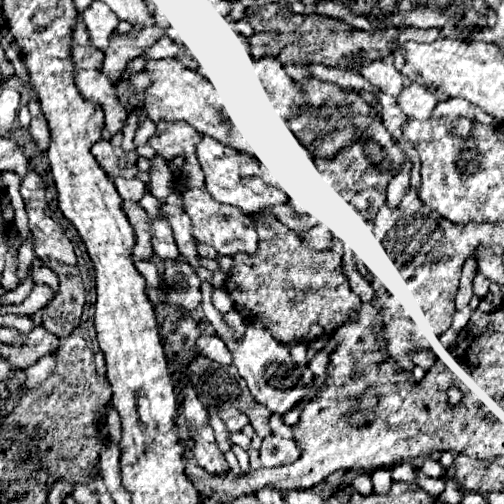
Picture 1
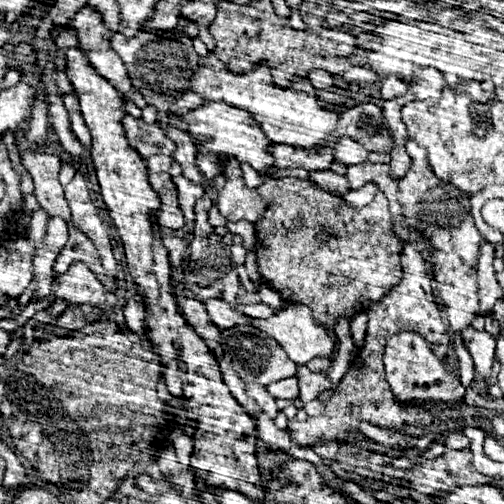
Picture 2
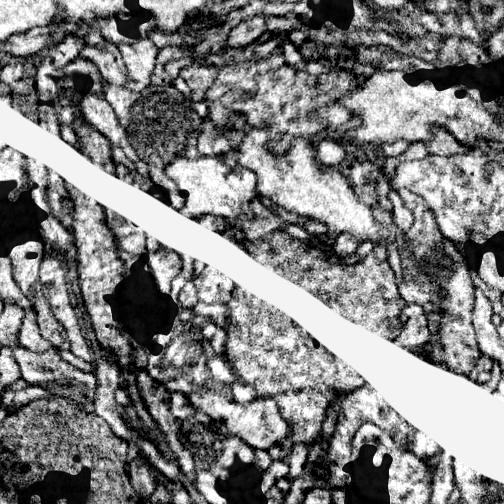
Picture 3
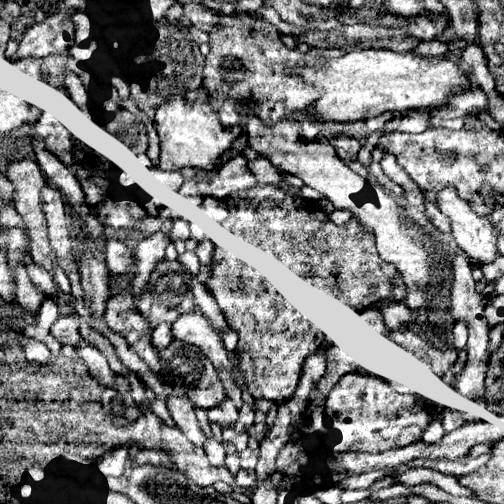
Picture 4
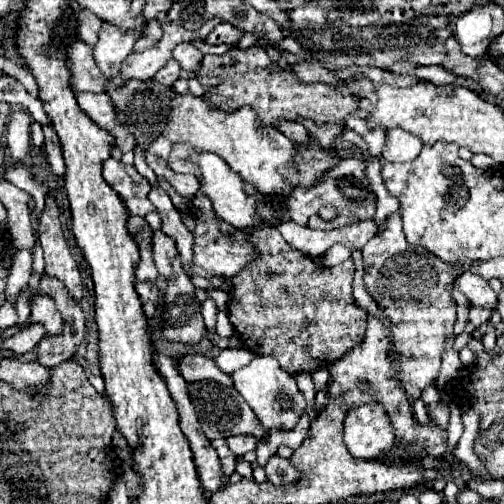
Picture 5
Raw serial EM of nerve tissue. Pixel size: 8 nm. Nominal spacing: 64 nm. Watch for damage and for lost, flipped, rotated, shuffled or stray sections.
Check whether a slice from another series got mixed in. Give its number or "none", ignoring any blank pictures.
none

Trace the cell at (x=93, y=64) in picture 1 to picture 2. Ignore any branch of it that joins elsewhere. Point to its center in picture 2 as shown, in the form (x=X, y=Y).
(x=93, y=34)

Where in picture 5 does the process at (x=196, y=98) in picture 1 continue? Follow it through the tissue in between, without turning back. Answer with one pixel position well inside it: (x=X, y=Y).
(x=255, y=152)

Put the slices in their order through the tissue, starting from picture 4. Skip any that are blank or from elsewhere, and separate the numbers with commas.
4, 3, 2, 5, 1

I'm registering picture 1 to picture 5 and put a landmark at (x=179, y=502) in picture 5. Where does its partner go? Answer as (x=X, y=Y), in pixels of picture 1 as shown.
(x=172, y=475)

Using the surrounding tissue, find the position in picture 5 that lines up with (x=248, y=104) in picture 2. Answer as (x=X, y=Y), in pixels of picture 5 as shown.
(x=227, y=155)

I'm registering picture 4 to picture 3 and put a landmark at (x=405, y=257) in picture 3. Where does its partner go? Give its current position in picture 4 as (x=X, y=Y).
(x=388, y=223)

